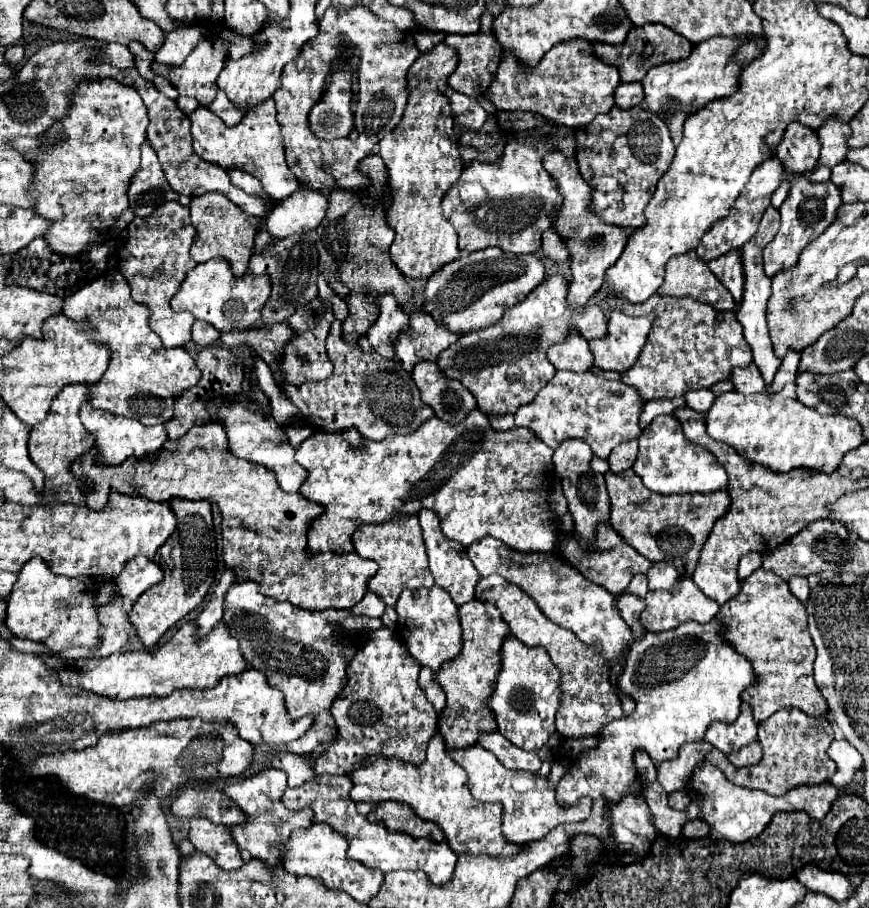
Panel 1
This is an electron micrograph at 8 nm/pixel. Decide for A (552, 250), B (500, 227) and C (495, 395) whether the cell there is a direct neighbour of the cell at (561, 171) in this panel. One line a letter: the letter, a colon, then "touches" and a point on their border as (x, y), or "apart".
A: touches (562, 241)
B: touches (554, 179)
C: touches (568, 302)

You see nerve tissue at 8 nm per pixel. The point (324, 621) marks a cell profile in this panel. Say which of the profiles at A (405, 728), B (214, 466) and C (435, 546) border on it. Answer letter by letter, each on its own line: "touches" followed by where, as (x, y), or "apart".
A: touches (333, 701)
B: touches (296, 604)
C: apart

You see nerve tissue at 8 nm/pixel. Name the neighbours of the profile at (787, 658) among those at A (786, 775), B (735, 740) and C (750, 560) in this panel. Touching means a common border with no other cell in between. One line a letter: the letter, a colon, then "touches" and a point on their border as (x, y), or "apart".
A: touches (795, 708)
B: touches (751, 711)
C: touches (750, 574)

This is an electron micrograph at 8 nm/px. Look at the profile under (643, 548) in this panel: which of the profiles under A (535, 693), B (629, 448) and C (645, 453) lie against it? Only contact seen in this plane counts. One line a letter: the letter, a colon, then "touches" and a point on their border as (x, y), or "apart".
A: apart
B: touches (619, 471)
C: touches (670, 494)

